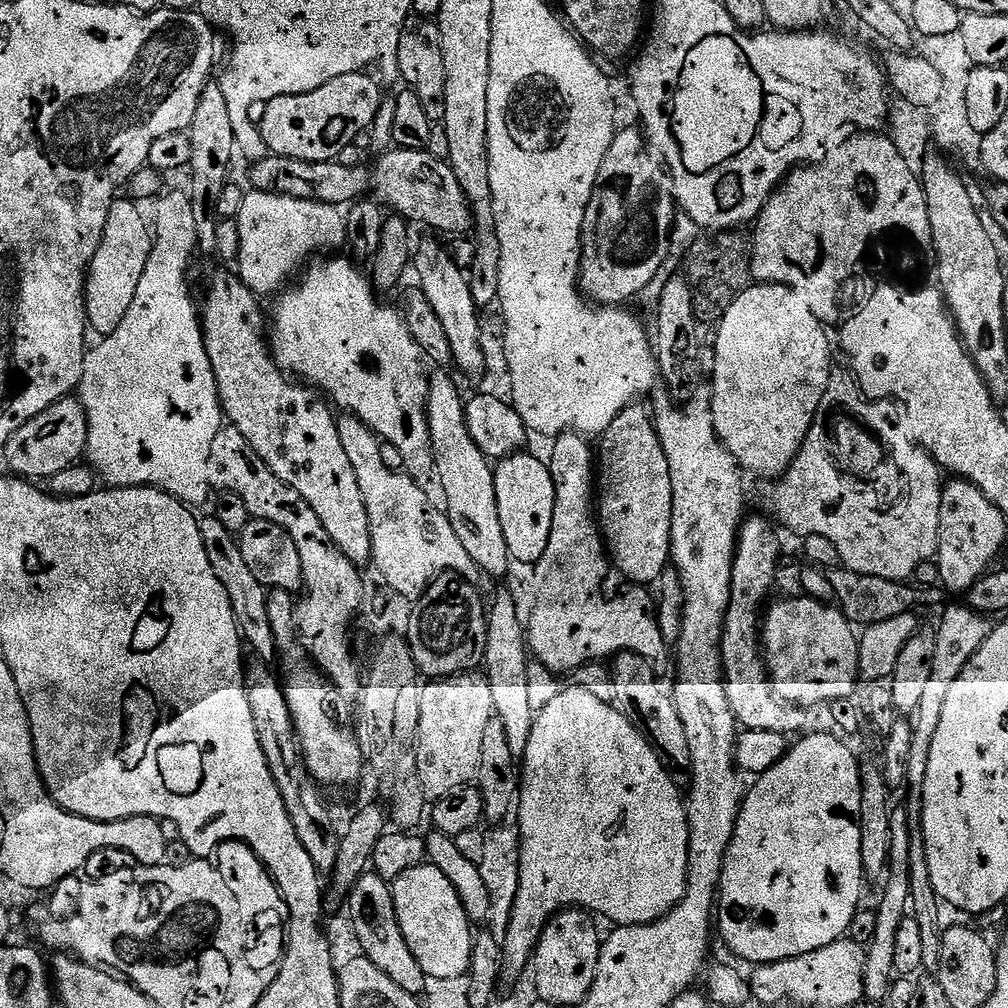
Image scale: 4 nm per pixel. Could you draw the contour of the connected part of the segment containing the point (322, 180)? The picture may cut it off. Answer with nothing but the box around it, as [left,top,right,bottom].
[249,149,474,236]

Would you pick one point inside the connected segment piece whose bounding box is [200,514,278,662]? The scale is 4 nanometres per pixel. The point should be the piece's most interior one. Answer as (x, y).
(248, 596)

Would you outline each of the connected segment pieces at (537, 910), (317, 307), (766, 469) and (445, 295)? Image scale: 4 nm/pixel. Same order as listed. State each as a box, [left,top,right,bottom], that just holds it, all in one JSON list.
[[502,686,688,973],[270,256,436,482],[712,283,834,477],[414,240,486,374]]

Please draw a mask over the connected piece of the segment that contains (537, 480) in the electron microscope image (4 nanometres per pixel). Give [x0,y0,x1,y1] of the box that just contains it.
[494,450,554,566]

